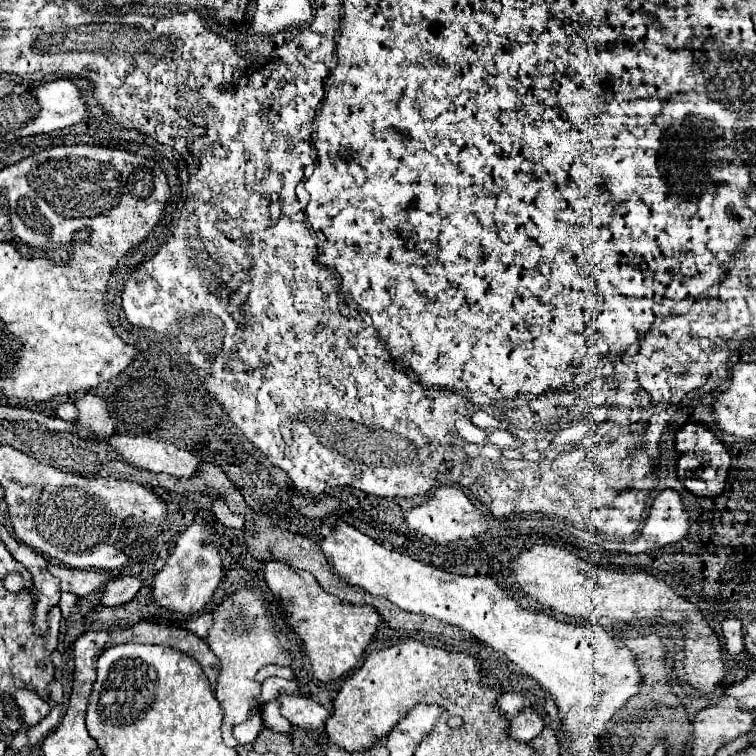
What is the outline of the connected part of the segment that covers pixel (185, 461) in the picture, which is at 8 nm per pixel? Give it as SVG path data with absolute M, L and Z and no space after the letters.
M112 436L106 440L120 458L150 472L166 472L172 476L192 478L200 470L200 458L196 454L178 448L170 440L154 440L148 436Z

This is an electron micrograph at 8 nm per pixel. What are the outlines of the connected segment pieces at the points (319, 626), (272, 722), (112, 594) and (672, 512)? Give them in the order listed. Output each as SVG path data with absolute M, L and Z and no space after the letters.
M266 562L264 578L272 594L280 598L282 608L288 616L288 624L302 638L314 676L320 682L330 682L354 670L376 632L380 614L372 606L346 604L338 600L336 596L324 592L312 574L294 570L284 562Z
M272 700L272 702L264 704L262 720L264 720L264 724L268 728L272 728L276 732L282 732L282 734L290 734L292 732L292 724L280 714L280 702L278 700Z
M132 576L116 578L116 580L108 582L108 586L102 594L102 604L106 604L106 606L128 604L138 594L140 588L142 588L142 582L138 578L132 578Z
M662 490L652 502L650 516L642 526L640 538L630 543L632 552L642 553L680 542L690 530L688 510L682 506L682 496L676 490Z

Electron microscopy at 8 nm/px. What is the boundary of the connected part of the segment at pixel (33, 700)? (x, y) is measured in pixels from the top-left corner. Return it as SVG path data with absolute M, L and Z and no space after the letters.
M24 688L16 690L14 700L16 700L16 706L22 710L22 720L26 726L34 726L50 710L50 706L44 700L40 700L40 696L32 690L24 690Z

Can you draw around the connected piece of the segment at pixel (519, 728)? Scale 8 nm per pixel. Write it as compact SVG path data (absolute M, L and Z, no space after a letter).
M526 708L510 720L510 734L520 742L532 742L540 736L544 728L544 718L536 708Z

